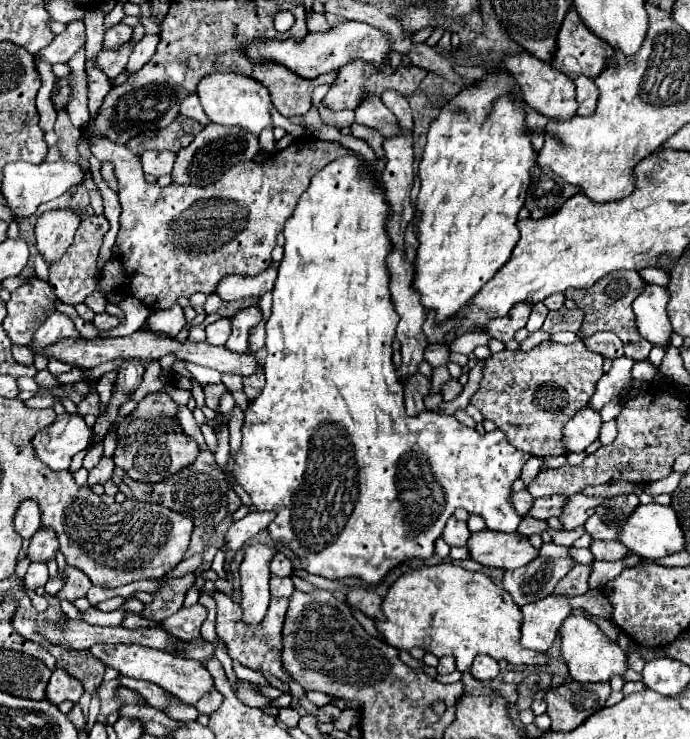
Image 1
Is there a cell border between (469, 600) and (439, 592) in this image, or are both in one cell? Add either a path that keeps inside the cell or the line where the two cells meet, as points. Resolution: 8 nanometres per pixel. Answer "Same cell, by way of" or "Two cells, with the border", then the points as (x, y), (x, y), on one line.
Same cell, by way of (454, 599)

